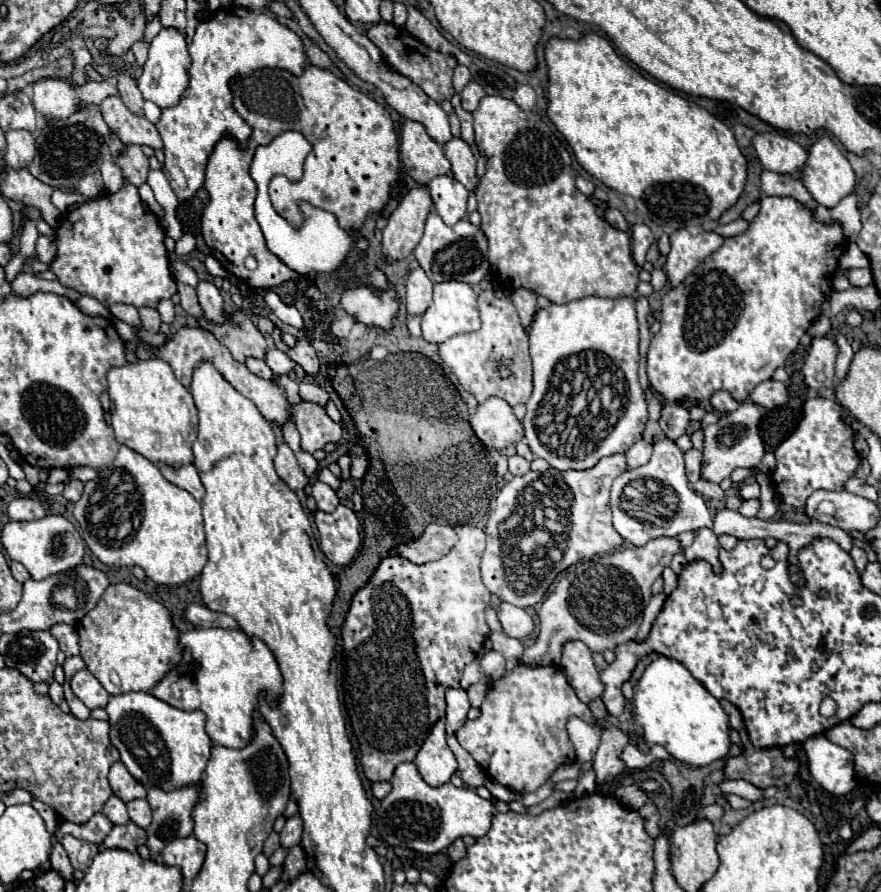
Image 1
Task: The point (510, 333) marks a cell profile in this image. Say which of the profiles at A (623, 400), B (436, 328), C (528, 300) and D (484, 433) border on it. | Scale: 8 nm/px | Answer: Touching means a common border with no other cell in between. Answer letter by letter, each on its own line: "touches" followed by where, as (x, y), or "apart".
A: touches (531, 366)
B: touches (468, 331)
C: touches (517, 314)
D: touches (498, 397)

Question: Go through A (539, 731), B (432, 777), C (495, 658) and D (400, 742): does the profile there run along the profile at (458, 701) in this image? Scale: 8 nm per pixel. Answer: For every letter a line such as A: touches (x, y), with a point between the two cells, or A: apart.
A: touches (460, 727)
B: touches (444, 726)
C: apart
D: touches (445, 700)

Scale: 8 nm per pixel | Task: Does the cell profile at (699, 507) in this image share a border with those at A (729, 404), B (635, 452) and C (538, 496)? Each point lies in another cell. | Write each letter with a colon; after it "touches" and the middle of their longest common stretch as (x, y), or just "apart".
A: apart
B: touches (644, 463)
C: touches (611, 510)

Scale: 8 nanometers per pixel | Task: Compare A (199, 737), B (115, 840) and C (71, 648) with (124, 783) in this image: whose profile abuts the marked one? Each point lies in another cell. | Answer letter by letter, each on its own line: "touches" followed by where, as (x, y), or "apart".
A: touches (132, 775)
B: apart
C: apart

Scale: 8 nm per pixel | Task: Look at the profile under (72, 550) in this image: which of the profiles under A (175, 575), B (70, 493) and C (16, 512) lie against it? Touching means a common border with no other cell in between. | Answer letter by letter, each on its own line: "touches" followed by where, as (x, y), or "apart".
A: touches (80, 535)
B: apart
C: touches (32, 519)

